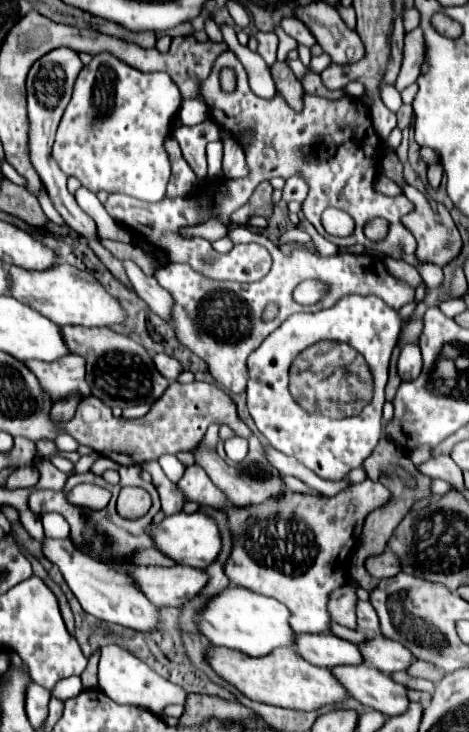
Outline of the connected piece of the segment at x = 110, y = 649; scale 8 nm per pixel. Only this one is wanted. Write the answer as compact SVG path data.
M114 644L102 648L102 656L100 656L100 664L98 664L98 686L114 702L144 706L146 710L150 710L156 716L162 716L164 708L170 704L182 704L184 706L186 696L188 696L188 692L184 688L180 688L178 684L172 684L170 680L158 676L152 668L148 668L148 664L144 664L132 652L124 650L120 646L114 646Z

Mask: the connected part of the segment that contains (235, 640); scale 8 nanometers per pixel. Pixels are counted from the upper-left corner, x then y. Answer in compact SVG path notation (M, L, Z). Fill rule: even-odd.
M230 586L224 592L220 592L216 598L212 598L206 610L196 620L198 620L198 628L202 630L202 634L214 646L232 648L248 656L264 656L276 648L294 646L296 634L290 626L290 616L292 616L290 610L282 602L256 594L246 588Z

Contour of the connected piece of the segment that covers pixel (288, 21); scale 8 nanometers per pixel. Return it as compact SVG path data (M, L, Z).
M284 18L282 28L284 28L284 32L286 32L288 36L292 36L298 44L304 44L304 46L308 46L308 48L312 48L312 46L316 44L314 34L312 34L312 32L308 30L308 26L306 26L302 20L298 20L298 18Z

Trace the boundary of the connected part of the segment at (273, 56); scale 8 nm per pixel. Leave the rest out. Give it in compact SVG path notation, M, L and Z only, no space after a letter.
M262 32L255 34L258 40L258 54L264 58L268 66L272 66L277 61L278 37L274 32L268 32L265 35Z

